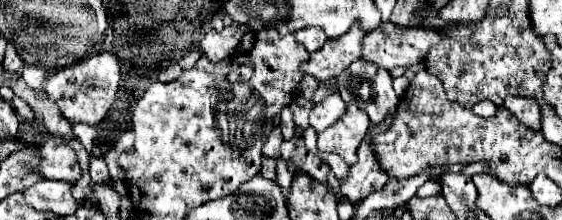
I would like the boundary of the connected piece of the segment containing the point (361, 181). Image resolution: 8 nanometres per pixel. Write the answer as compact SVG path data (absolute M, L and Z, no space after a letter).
M382 123L382 127L370 127L366 139L358 147L358 163L350 167L350 175L340 181L340 193L350 199L350 203L358 203L366 199L372 191L382 189L388 181L386 171L378 167L378 159L374 159L374 149L370 147L370 139L382 131L388 131L390 123Z

